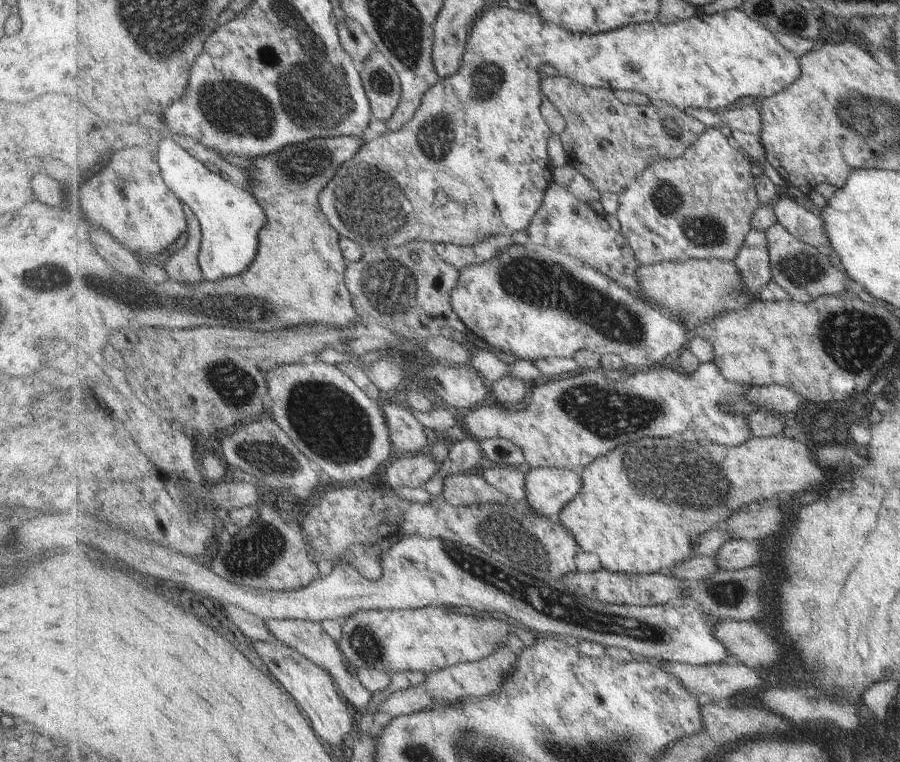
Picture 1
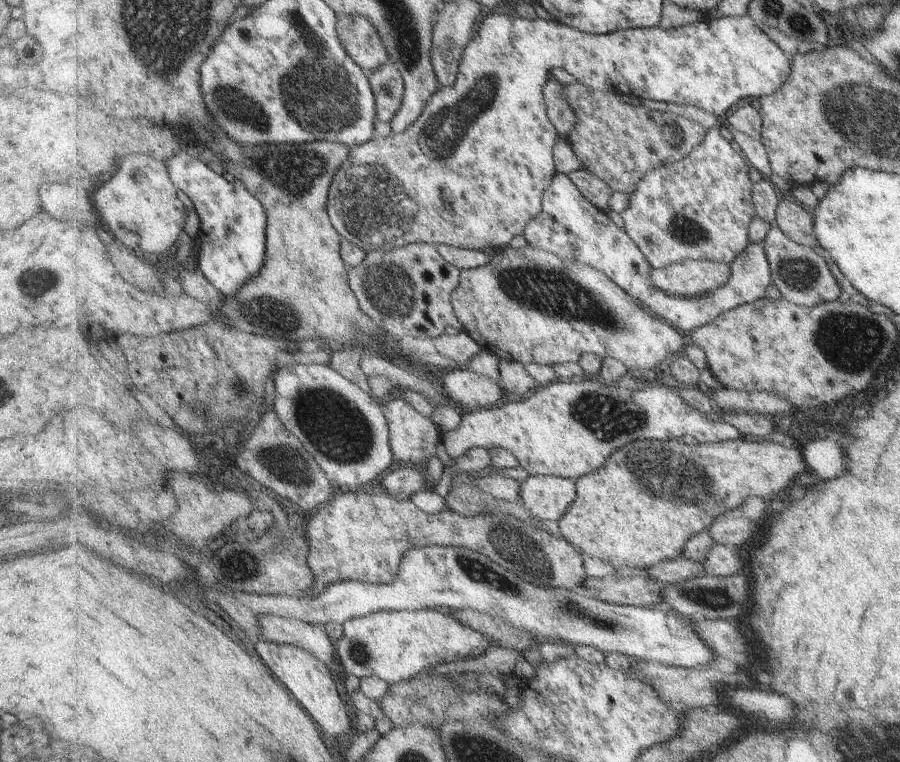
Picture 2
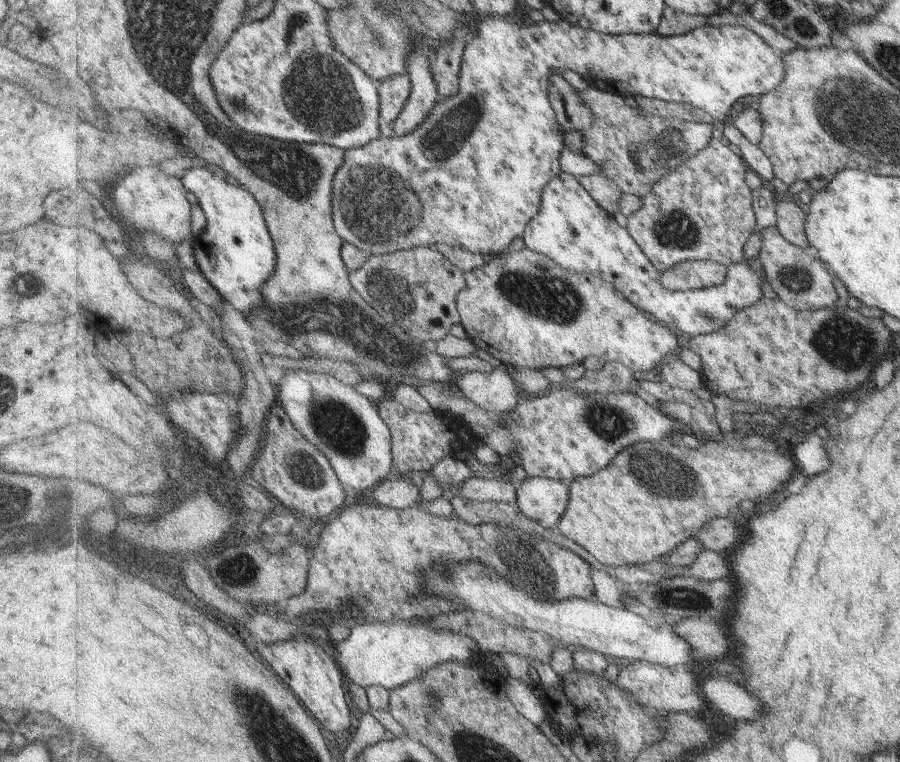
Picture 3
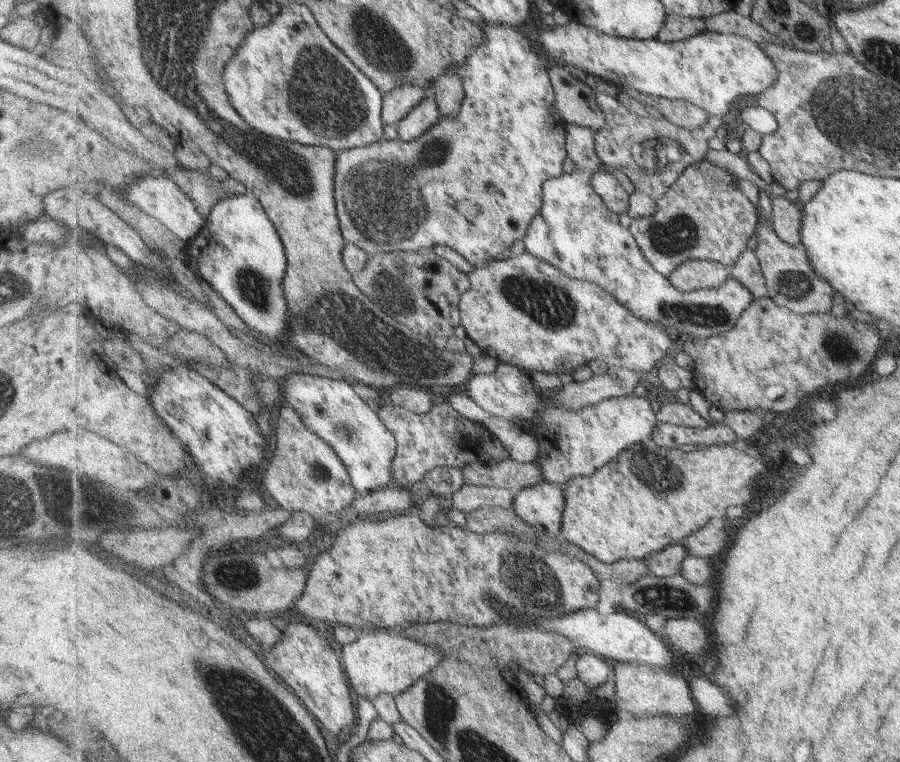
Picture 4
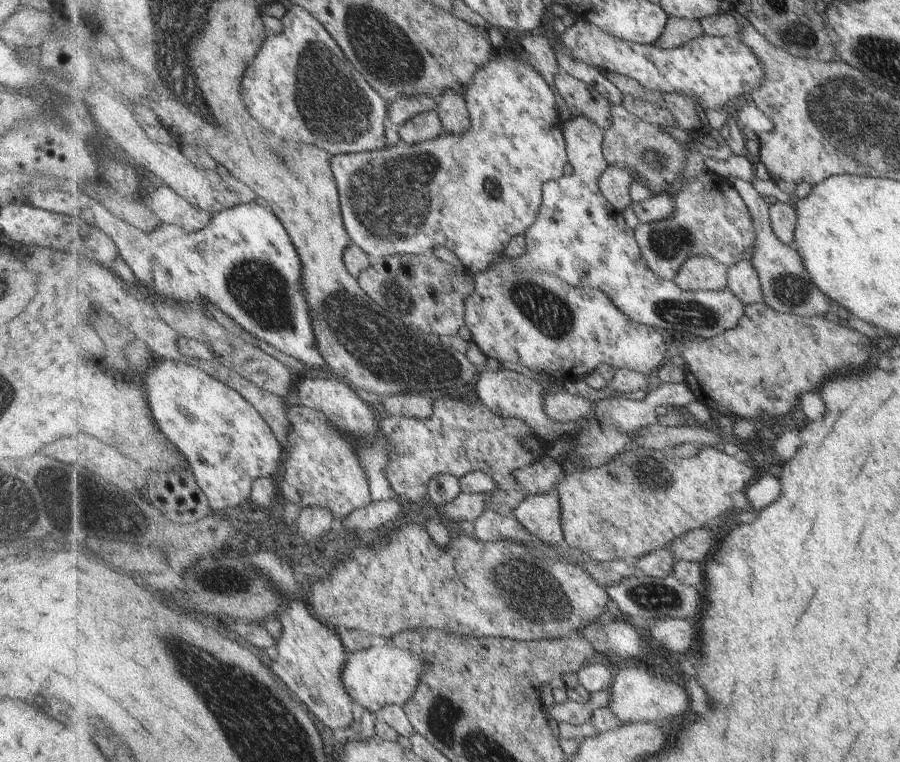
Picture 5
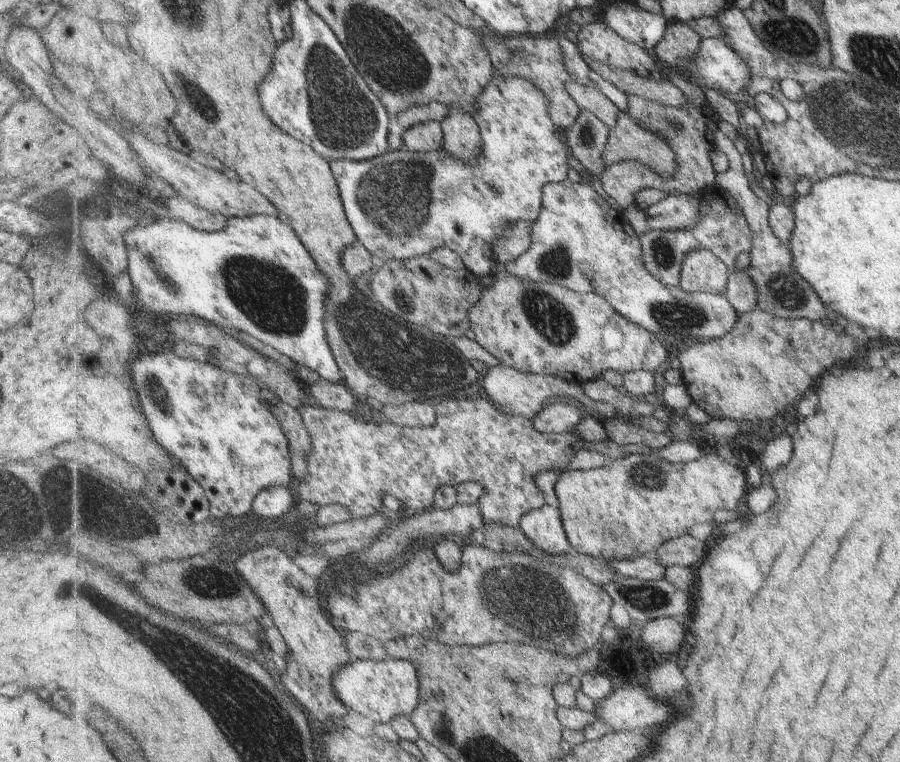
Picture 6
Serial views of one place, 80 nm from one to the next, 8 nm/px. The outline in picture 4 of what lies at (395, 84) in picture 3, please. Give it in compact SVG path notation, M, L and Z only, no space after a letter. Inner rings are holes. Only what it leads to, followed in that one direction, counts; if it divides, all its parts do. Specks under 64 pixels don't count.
M405 85L384 97L383 118L386 124L399 126L400 122L428 98L430 92L422 86Z

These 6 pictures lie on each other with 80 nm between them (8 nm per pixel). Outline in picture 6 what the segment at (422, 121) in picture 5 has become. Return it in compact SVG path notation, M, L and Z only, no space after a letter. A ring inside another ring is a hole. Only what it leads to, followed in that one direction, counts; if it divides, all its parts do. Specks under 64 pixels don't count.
M431 121L410 128L404 134L403 144L414 153L440 151L444 146L442 124L439 121Z

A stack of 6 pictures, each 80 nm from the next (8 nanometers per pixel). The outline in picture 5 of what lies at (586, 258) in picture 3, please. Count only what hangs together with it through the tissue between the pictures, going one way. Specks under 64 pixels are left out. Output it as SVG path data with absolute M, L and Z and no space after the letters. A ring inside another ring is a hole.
M585 115L569 119L562 127L574 172L556 181L549 181L544 186L544 201L538 219L525 232L527 252L514 259L513 264L519 269L534 273L554 274L577 288L603 291L632 321L663 330L679 331L686 338L712 339L735 328L745 312L745 306L735 298L731 289L687 292L675 281L668 281L656 275L647 264L642 256L642 248L639 246L635 230L626 224L622 214L617 213L599 186L601 175L610 165L604 150L607 131Z

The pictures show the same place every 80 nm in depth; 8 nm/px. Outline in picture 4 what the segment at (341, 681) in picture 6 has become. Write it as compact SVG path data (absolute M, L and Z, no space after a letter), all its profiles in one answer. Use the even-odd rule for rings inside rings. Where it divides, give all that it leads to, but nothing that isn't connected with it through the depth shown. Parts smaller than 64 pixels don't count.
M362 630L354 643L343 646L344 669L358 696L368 698L370 702L383 693L398 697L436 669L444 659L437 654L437 649L431 649L422 640L399 636L398 631Z

